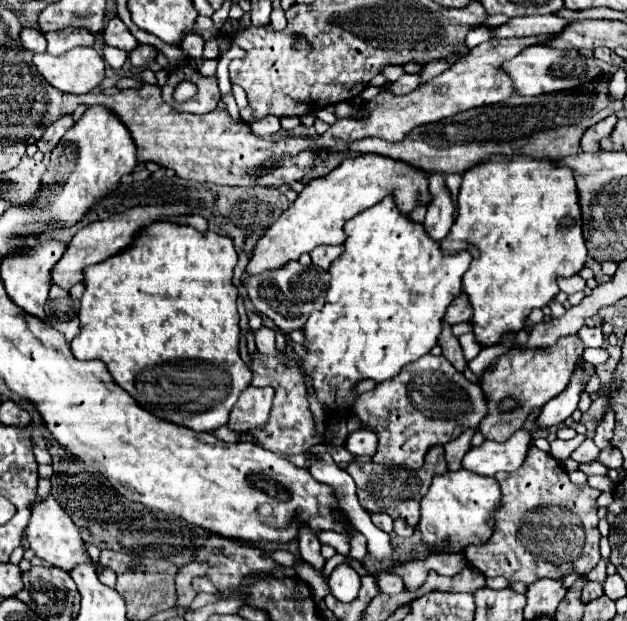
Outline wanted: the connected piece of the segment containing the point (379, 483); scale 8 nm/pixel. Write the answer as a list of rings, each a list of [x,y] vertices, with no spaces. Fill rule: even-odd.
[[[433,446],[427,452],[425,464],[419,470],[407,470],[401,466],[379,466],[379,464],[349,464],[347,472],[357,484],[357,496],[361,506],[367,512],[385,512],[391,518],[403,518],[409,526],[417,526],[419,522],[419,502],[427,494],[429,484],[435,474],[447,472],[447,462],[443,454],[443,446]]]

